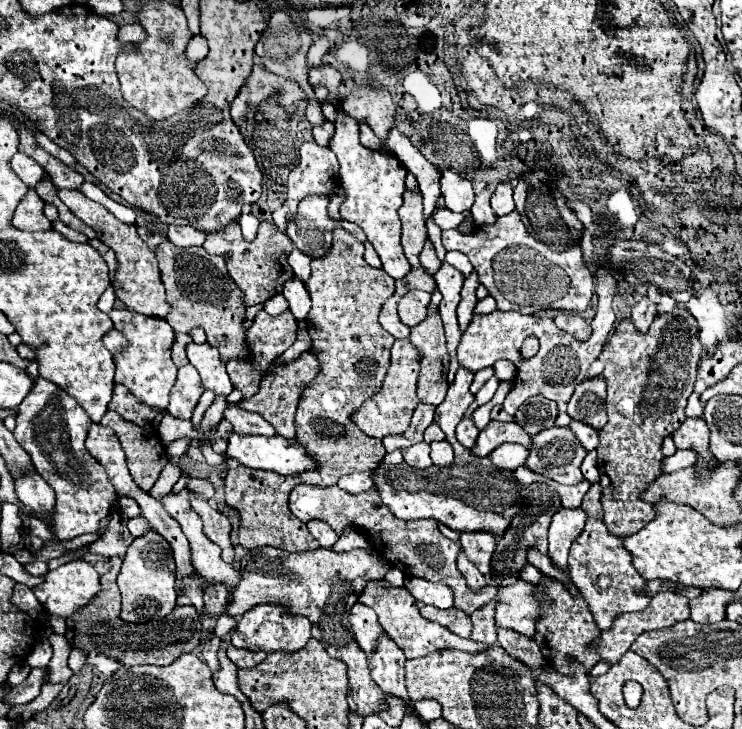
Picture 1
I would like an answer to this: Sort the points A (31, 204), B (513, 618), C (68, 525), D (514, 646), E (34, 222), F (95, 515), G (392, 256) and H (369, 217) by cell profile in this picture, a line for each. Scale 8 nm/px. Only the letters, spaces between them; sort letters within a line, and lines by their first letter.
A E
B
C F
D
G H

